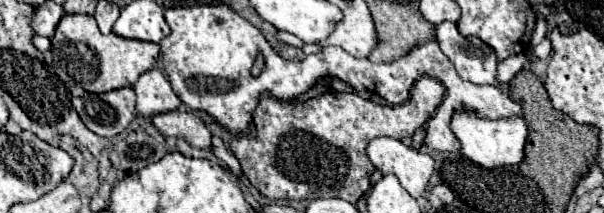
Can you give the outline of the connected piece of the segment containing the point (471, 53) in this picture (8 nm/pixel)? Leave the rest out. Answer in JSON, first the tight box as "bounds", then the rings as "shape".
{"bounds":[436,21,500,85],"shape":[[[444,21],[436,27],[436,39],[464,81],[474,85],[500,85],[496,79],[498,57],[490,45],[478,37],[460,35],[456,23],[450,21]]]}

